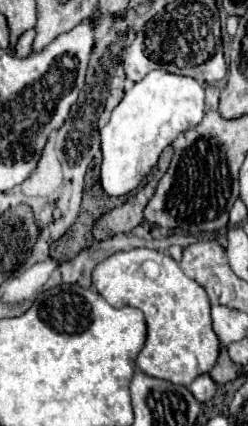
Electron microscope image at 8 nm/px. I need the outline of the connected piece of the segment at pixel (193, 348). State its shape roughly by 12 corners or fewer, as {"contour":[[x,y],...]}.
{"contour":[[168,253],[94,267],[110,305],[144,313],[144,373],[188,387],[220,341],[208,295]]}

